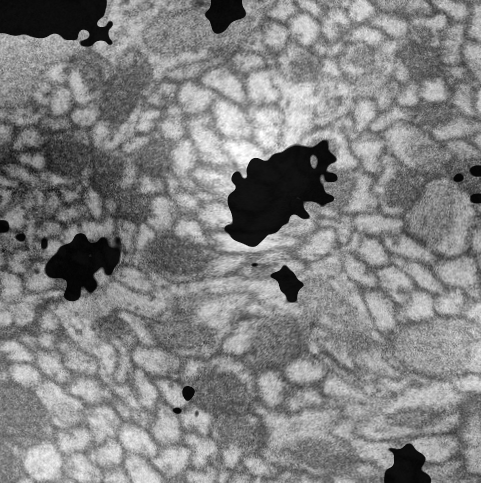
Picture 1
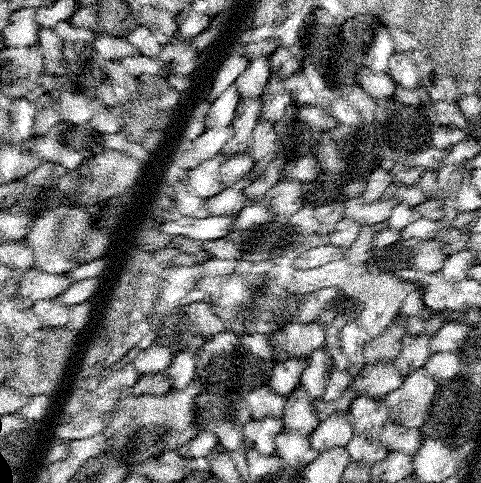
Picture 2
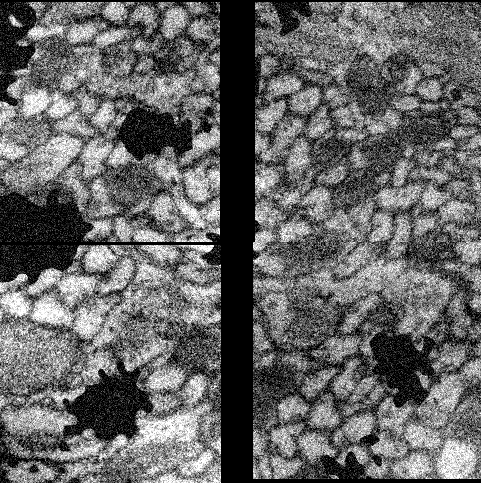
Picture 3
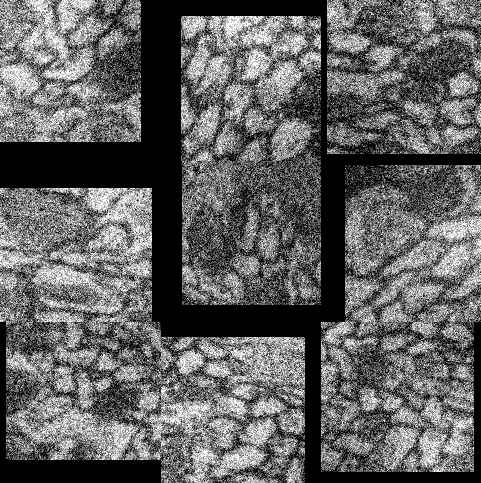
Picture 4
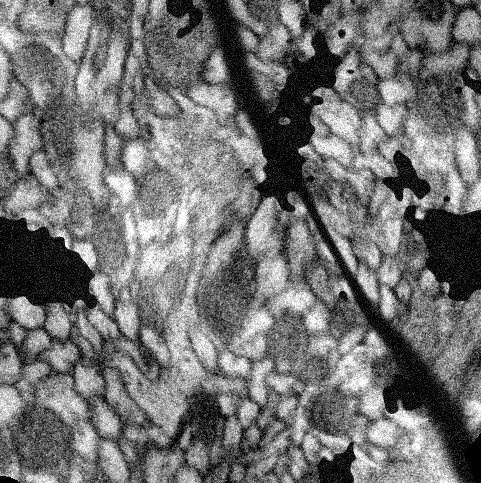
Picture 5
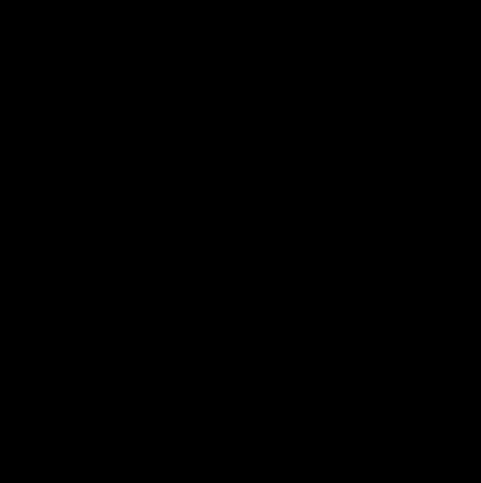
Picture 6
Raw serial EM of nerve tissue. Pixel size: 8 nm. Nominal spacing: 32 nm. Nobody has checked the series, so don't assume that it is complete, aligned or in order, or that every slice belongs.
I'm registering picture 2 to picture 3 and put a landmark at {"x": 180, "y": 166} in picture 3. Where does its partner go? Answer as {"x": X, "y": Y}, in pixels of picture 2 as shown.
{"x": 188, "y": 164}

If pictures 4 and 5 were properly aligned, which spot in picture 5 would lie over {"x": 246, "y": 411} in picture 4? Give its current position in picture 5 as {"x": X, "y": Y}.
{"x": 384, "y": 280}

